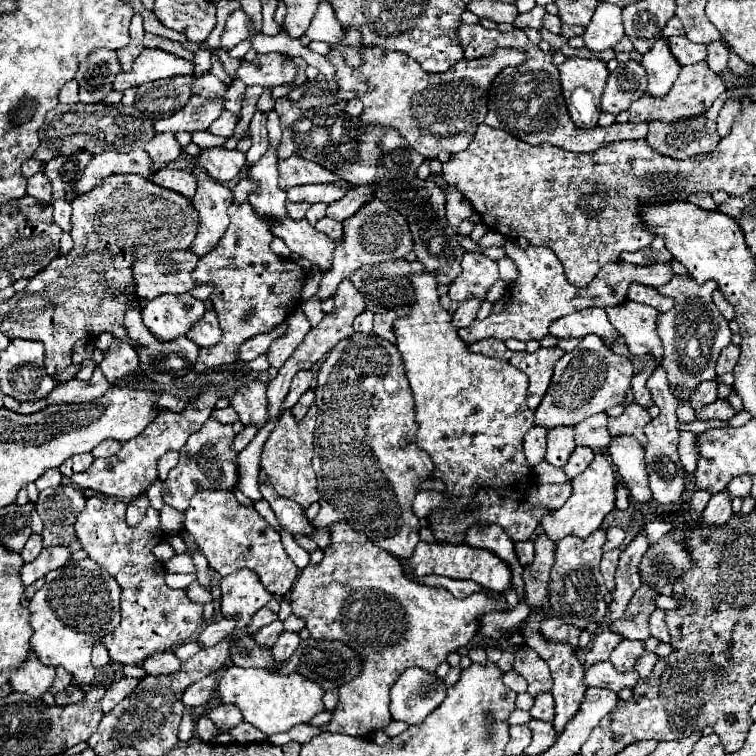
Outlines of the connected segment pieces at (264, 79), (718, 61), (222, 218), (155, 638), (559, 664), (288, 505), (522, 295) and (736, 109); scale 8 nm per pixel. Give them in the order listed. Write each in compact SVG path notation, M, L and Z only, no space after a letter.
M266 53L258 55L256 61L242 61L236 71L236 79L242 79L246 85L274 87L282 83L292 83L296 77L294 61L286 59L284 53Z
M712 43L708 49L706 63L714 73L724 73L728 71L728 57L730 57L730 51L722 43Z
M184 157L170 161L166 167L184 169L192 173L198 181L198 189L196 195L192 197L192 205L200 215L200 229L190 249L198 257L202 257L216 247L216 243L220 241L220 237L228 227L228 207L232 205L232 191L212 181L212 177L208 177L208 173L204 173L194 161L188 161Z
M94 495L78 513L74 529L88 557L106 569L122 587L122 621L102 639L102 643L108 649L112 663L142 667L150 655L164 653L174 645L186 643L186 639L198 631L204 607L190 601L184 589L170 589L164 583L164 571L152 553L154 545L164 539L160 529L160 513L150 507L136 527L130 527L124 515L124 501Z
M534 611L528 619L528 645L532 649L536 649L536 653L548 663L550 671L552 671L552 677L554 677L554 687L552 687L552 695L554 695L554 701L556 701L556 719L554 719L554 729L556 733L560 735L566 727L566 723L578 713L580 709L580 703L584 699L584 667L576 655L574 649L568 649L568 645L548 645L548 641L536 637L536 621L540 621L540 611Z
M260 485L262 497L270 503L272 511L276 513L276 519L280 523L280 527L290 533L292 537L296 535L306 535L310 537L318 527L304 515L304 509L300 505L296 505L296 501L292 499L282 499L272 485Z
M508 241L508 257L516 263L520 275L518 279L508 287L508 295L502 297L500 301L494 303L492 313L482 319L482 321L472 321L472 325L458 329L458 335L464 343L476 343L488 337L506 341L506 339L520 339L520 341L530 341L536 339L540 341L544 335L548 335L548 327L552 321L570 315L574 311L586 309L586 307L608 307L608 305L620 305L626 301L628 285L630 283L642 283L650 287L660 287L668 283L668 277L672 277L670 265L660 263L660 265L628 265L628 263L610 263L600 269L600 273L590 281L586 287L576 287L566 281L562 265L558 257L554 255L552 249L548 247L528 247L520 249L516 241Z
M736 101L724 103L724 107L722 107L720 115L718 115L718 121L716 121L716 123L718 123L716 133L718 133L720 137L726 137L726 135L730 133L732 123L734 123L734 119L736 119L738 113L740 113L740 105L736 105Z

